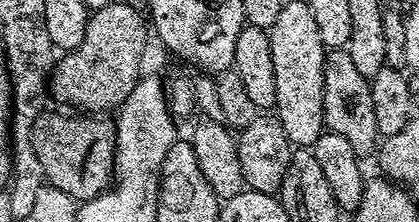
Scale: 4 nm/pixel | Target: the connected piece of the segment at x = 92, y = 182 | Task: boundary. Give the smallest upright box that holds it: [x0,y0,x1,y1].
[29,112,116,202]

